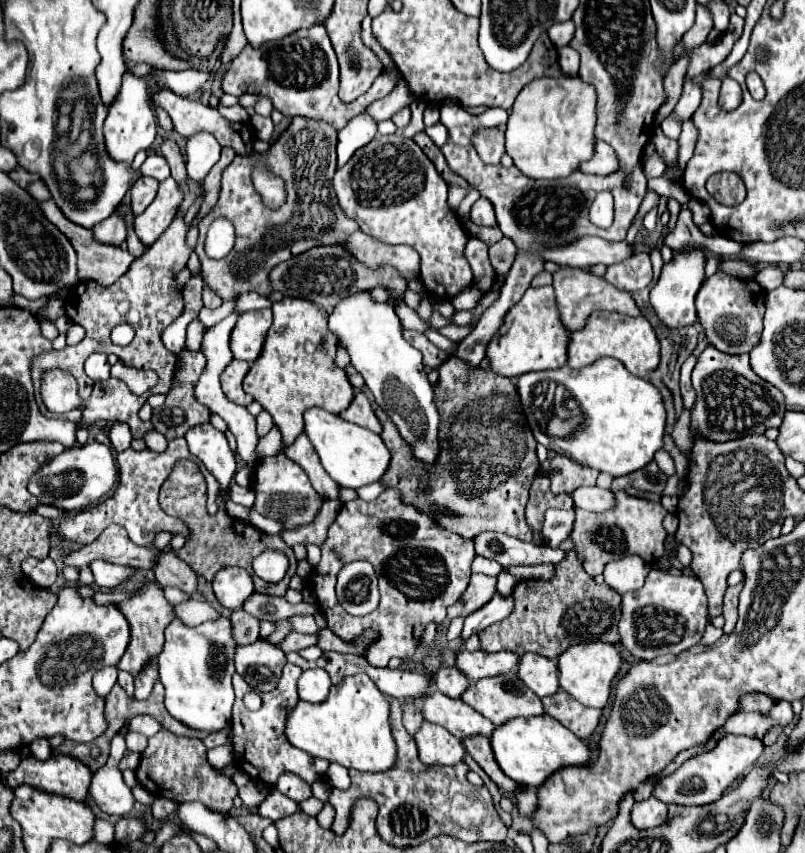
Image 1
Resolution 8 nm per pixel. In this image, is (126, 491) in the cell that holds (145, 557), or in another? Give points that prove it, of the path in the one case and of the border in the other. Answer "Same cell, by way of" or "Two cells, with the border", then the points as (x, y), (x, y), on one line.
Two cells, with the border (83, 546), (94, 542), (103, 533), (105, 528), (113, 524), (123, 526), (128, 535), (130, 535), (131, 542), (134, 542), (137, 546), (153, 546)

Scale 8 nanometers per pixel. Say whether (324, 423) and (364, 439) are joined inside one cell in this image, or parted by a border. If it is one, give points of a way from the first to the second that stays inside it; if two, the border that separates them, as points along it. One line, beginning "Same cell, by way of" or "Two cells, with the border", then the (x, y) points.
Same cell, by way of (343, 440)

